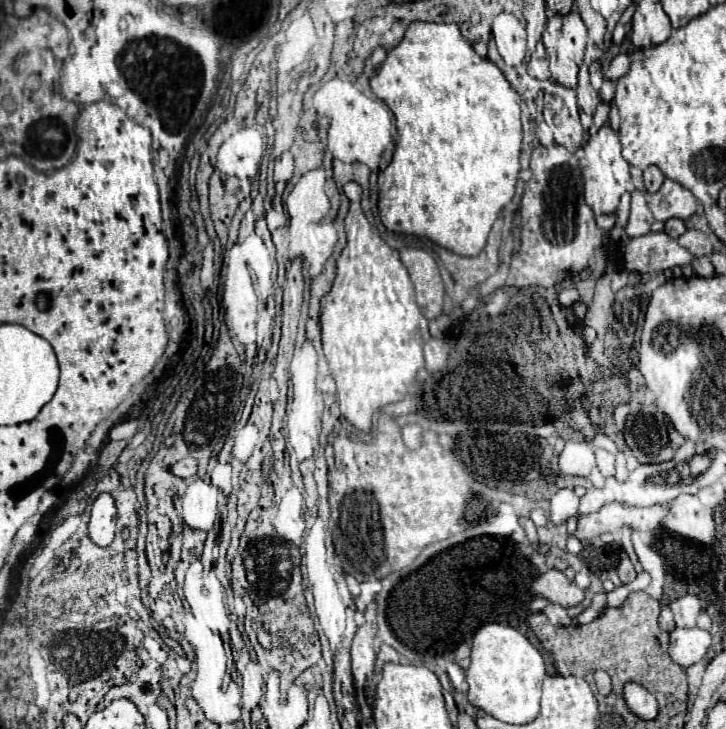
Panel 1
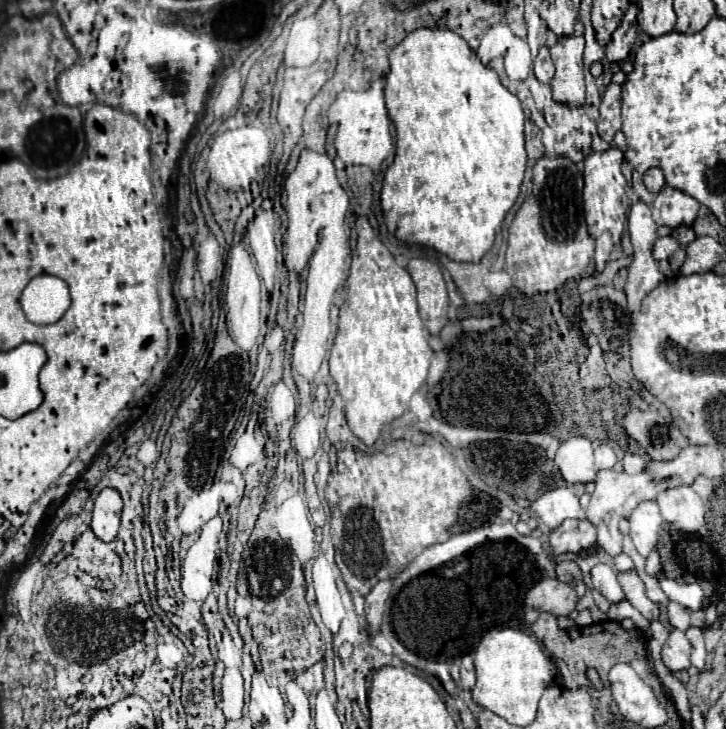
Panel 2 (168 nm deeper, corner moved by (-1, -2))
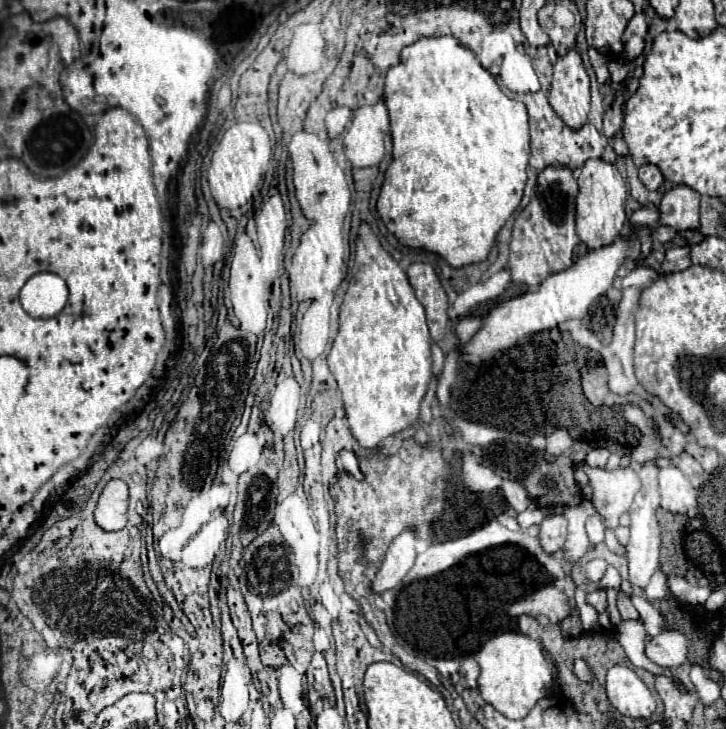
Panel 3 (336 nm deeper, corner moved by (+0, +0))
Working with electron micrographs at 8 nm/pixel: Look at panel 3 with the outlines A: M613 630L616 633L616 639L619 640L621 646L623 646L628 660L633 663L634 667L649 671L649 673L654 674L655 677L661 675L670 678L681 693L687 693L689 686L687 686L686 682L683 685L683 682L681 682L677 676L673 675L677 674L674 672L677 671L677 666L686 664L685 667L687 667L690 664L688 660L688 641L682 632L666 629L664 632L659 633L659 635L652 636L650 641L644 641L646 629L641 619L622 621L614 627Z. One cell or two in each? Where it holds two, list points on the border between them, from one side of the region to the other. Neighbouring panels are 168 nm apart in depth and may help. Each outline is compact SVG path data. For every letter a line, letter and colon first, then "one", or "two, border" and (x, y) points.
A: two, border (646, 641), (643, 646), (644, 654), (659, 665), (674, 670)

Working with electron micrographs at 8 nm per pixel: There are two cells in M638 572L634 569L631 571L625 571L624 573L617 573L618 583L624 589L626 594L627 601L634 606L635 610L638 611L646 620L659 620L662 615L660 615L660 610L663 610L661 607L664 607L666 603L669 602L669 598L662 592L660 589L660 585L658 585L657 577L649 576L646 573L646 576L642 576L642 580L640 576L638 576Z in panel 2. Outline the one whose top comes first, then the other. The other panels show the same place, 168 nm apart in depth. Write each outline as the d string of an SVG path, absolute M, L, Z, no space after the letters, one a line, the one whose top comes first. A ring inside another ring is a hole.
M634 569L631 571L625 571L624 573L617 573L618 583L624 589L627 601L634 606L646 620L659 620L660 610L663 610L659 605L656 605L645 592L644 581L638 576L638 572Z
M646 573L646 576L642 576L642 580L645 585L645 592L648 595L648 598L652 600L656 605L664 607L666 603L669 602L669 598L662 592L660 585L658 585L657 577L649 576Z

